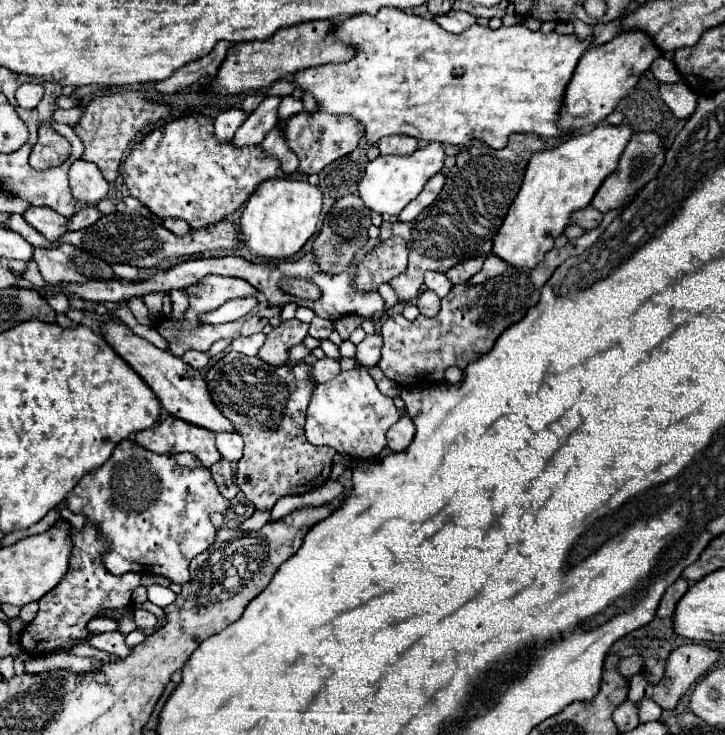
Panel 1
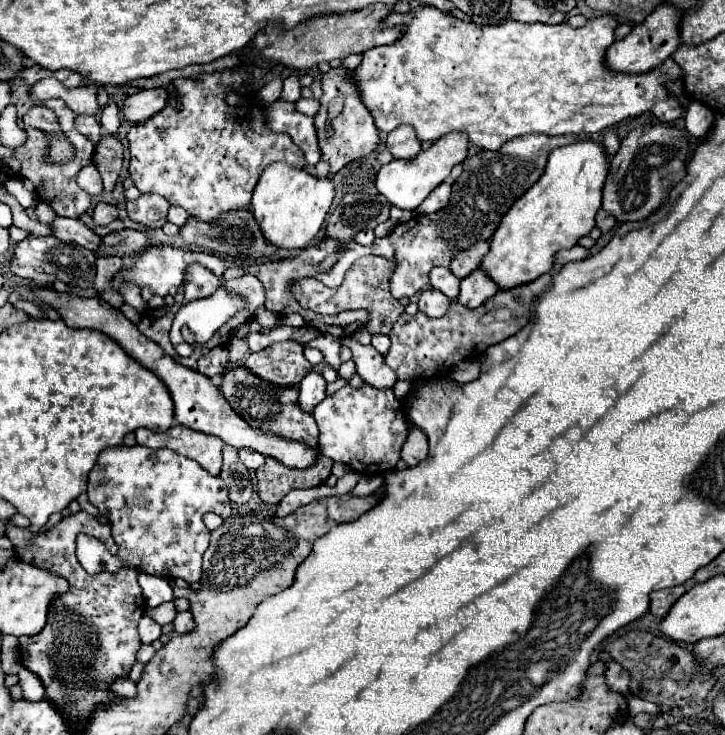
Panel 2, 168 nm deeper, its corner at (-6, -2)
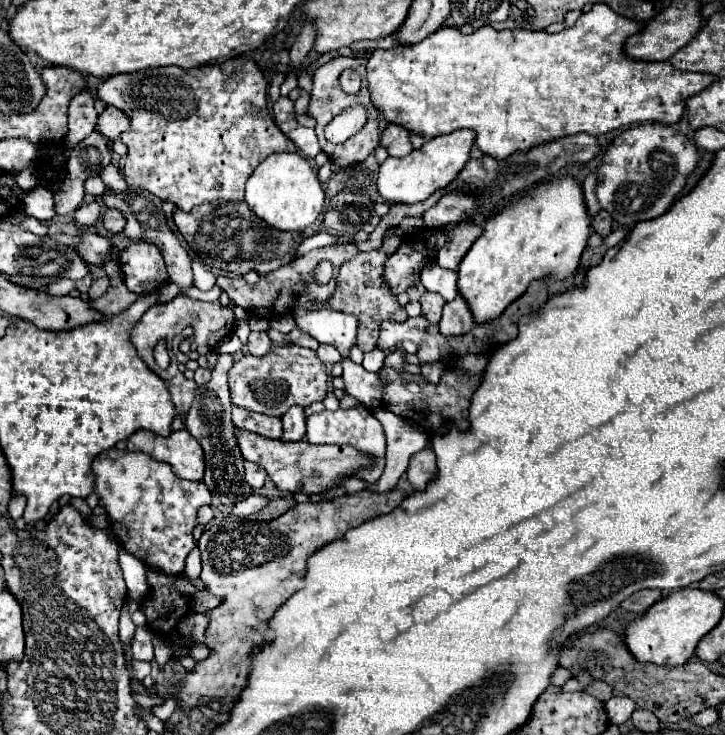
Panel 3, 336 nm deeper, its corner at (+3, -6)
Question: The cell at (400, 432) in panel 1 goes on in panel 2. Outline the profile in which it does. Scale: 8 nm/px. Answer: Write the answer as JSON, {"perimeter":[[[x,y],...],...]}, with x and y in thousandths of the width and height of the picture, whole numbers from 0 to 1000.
{"perimeter":[[[570,580],[561,590],[561,599],[553,610],[553,626],[561,631],[561,634],[572,634],[575,629],[581,629],[592,615],[592,604],[589,604],[589,593],[575,582]]]}

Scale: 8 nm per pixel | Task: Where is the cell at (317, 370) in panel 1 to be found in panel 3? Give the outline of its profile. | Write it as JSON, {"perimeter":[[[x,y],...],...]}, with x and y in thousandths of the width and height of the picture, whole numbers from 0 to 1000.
{"perimeter":[[[403,552],[397,563],[389,566],[389,601],[411,601],[422,590],[422,574],[419,574],[419,558]]]}

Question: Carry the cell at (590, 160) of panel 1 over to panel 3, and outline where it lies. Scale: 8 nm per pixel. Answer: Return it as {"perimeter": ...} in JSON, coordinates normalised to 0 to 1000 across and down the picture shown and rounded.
{"perimeter":[[[789,239],[742,253],[723,269],[701,275],[679,294],[665,321],[632,362],[632,400],[646,411],[657,441],[670,441],[717,405],[737,381],[778,381],[797,367],[814,321],[806,264]]]}

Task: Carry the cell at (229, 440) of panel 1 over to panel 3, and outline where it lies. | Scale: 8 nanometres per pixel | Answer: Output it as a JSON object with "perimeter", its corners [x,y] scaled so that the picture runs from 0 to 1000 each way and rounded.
{"perimeter":[[[339,629],[337,637],[339,637],[339,653],[342,653],[342,659],[348,664],[361,664],[367,659],[370,645],[367,645],[367,639],[361,634],[356,634],[350,629]]]}

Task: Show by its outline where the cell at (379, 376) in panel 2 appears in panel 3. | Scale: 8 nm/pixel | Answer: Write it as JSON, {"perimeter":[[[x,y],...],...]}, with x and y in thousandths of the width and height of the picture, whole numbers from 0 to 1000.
{"perimeter":[[[483,487],[472,490],[472,498],[474,498],[472,514],[477,522],[474,525],[477,536],[494,541],[502,552],[508,552],[508,558],[524,555],[524,536],[530,528],[530,520],[524,517],[524,512],[488,495]]]}

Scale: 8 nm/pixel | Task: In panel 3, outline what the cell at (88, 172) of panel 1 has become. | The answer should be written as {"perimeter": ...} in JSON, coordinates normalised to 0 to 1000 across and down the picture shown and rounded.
{"perimeter":[[[138,239],[121,242],[121,248],[116,250],[116,256],[119,256],[119,264],[121,264],[121,267],[141,267],[141,264],[146,261],[146,250],[141,248]]]}

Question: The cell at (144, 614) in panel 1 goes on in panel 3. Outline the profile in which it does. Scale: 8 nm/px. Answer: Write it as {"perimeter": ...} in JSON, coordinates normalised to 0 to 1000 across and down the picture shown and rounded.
{"perimeter":[[[204,852],[188,854],[185,876],[182,876],[182,893],[185,893],[185,898],[201,898],[201,901],[210,901],[212,898],[210,865],[212,863],[210,863],[210,857],[204,857]]]}

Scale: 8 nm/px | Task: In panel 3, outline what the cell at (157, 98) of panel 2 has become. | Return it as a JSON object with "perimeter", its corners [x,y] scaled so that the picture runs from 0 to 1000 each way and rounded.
{"perimeter":[[[149,144],[132,166],[132,180],[138,180],[143,188],[160,193],[163,182],[168,182],[177,174],[177,158],[168,150],[160,150],[154,144]]]}

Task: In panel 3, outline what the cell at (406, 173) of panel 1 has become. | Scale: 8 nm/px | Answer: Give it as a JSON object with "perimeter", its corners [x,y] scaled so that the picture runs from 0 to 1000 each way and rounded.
{"perimeter":[[[626,177],[623,182],[601,185],[585,190],[582,199],[588,199],[588,207],[568,204],[557,215],[541,215],[535,212],[524,223],[521,234],[521,261],[538,272],[538,275],[557,275],[571,278],[579,272],[588,272],[593,264],[599,264],[607,256],[615,256],[640,229],[640,223],[648,215],[648,204],[654,199],[657,180],[654,177]]]}

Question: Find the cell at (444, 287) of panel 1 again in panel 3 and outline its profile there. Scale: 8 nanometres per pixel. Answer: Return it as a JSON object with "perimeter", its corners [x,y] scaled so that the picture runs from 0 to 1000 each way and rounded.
{"perimeter":[[[601,356],[588,359],[585,367],[582,367],[582,373],[579,373],[582,389],[585,389],[590,397],[607,400],[610,405],[615,405],[615,411],[626,408],[629,400],[632,400],[632,397],[629,397],[629,381],[632,381],[629,367],[607,365]]]}

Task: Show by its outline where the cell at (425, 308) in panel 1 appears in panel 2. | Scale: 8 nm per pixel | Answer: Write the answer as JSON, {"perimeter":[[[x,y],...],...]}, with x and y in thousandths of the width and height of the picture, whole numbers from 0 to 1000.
{"perimeter":[[[589,392],[589,395],[581,397],[575,414],[578,414],[578,422],[586,424],[589,430],[594,430],[594,433],[606,433],[606,430],[611,430],[611,427],[617,424],[622,408],[619,408],[614,400],[608,400],[606,395],[600,395],[600,392]]]}

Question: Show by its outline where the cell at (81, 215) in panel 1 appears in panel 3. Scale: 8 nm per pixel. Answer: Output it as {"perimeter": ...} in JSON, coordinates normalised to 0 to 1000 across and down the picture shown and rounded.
{"perimeter":[[[149,283],[146,291],[143,291],[143,297],[141,297],[141,302],[143,302],[146,313],[152,313],[154,318],[168,316],[171,307],[174,307],[174,297],[171,297],[171,291],[168,291],[166,286],[160,286],[160,283]]]}

